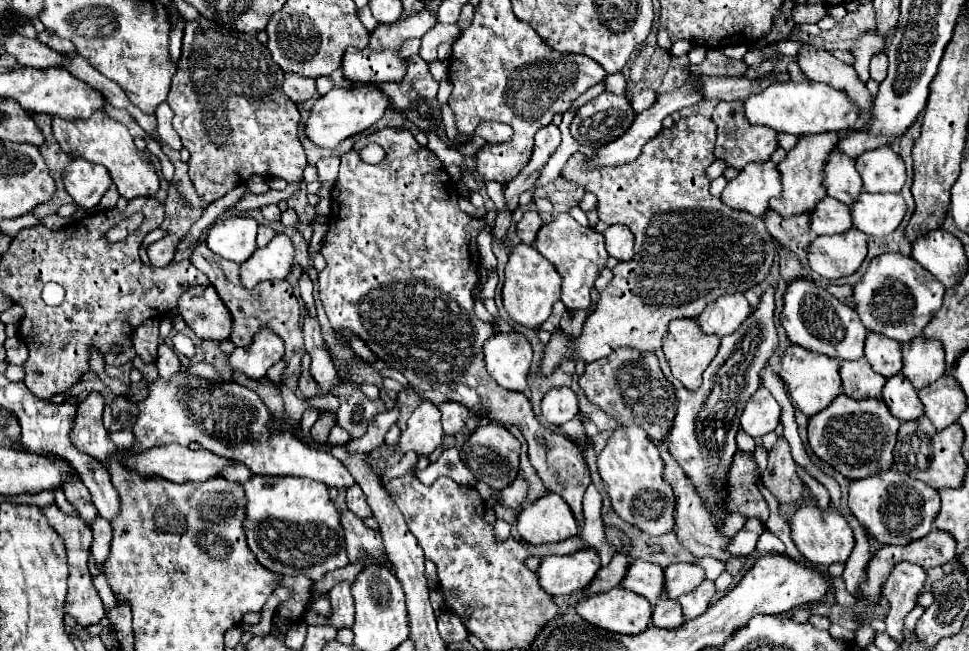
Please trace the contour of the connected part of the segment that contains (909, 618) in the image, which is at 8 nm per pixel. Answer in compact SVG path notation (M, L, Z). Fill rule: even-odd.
M916 605L915 608L913 608L913 610L906 616L903 629L905 635L914 630L919 618L922 616L924 611L925 608Z

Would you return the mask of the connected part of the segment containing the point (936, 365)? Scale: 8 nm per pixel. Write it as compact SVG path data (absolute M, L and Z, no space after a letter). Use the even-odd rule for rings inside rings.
M919 336L901 344L903 374L909 378L915 390L921 390L945 374L945 358L939 340Z

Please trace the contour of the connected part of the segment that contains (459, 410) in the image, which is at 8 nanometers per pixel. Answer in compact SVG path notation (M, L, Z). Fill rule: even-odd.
M443 402L437 406L443 414L443 432L447 436L455 436L457 432L465 432L465 420L469 418L469 410L457 402Z

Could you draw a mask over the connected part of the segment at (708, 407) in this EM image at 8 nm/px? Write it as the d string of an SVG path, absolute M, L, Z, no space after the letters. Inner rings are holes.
M767 290L761 296L759 308L739 326L739 330L721 338L719 352L703 374L701 388L695 392L689 392L687 388L677 390L677 416L667 436L669 452L697 488L715 528L719 528L729 516L729 512L725 512L725 482L737 452L735 434L739 430L741 412L759 388L759 374L777 348L773 308L773 290Z

